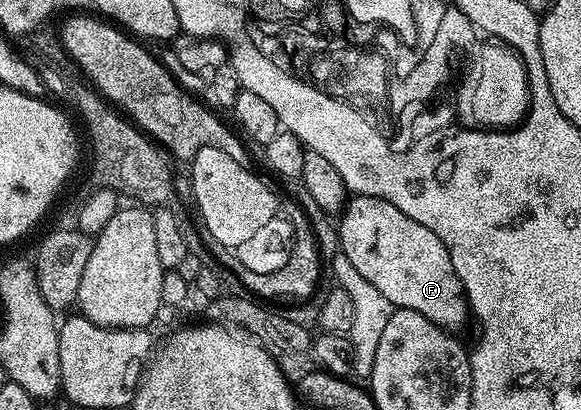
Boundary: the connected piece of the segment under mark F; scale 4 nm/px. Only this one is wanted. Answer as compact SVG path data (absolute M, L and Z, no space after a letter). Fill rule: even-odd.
M352 195L344 204L343 211L338 216L338 230L340 232L340 251L350 257L350 265L374 285L374 289L379 289L386 301L392 303L393 308L402 311L413 311L422 313L434 325L444 328L453 333L459 332L459 327L464 327L470 323L470 308L468 299L464 295L464 286L454 273L454 264L450 261L450 253L446 245L426 225L418 225L414 217L406 217L398 205L390 205L390 201L382 201L382 197L370 197L369 195Z

